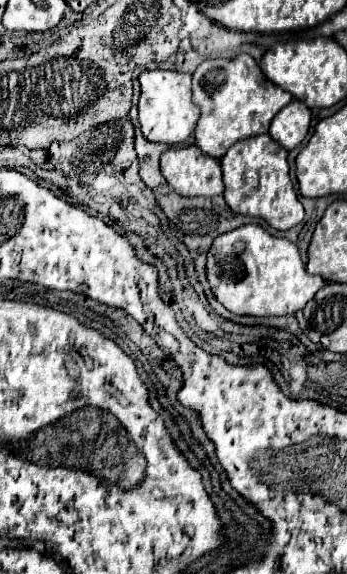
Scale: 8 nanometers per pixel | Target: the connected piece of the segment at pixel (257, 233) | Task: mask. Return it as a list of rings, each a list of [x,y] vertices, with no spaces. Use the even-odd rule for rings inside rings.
[[[247,224],[241,226],[237,230],[231,230],[227,234],[221,234],[213,246],[209,248],[207,254],[207,278],[211,284],[213,294],[217,296],[217,300],[231,312],[243,316],[287,316],[287,314],[295,314],[297,310],[303,310],[305,304],[309,300],[315,298],[317,290],[321,290],[325,286],[325,280],[321,280],[319,276],[311,276],[305,270],[305,264],[301,260],[299,248],[289,242],[287,238],[275,238],[269,232],[265,232],[261,226],[255,224]],[[235,242],[245,242],[245,252],[241,256],[235,254],[233,244]]]

